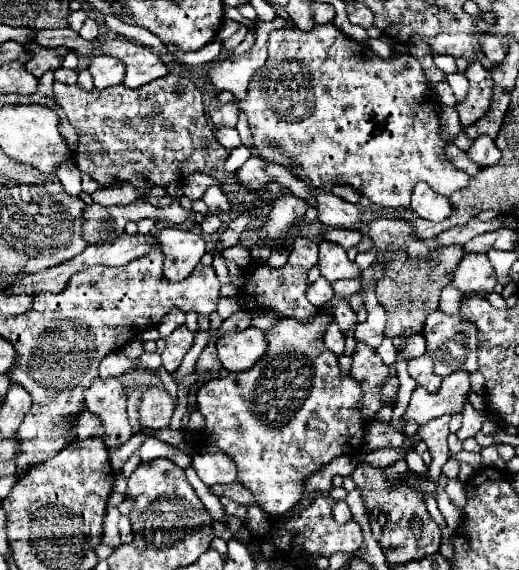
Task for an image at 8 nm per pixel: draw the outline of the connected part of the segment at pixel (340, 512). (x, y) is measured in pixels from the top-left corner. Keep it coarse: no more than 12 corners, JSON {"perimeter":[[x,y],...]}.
{"perimeter":[[338,500],[332,508],[332,516],[338,522],[350,522],[352,512],[344,500]]}

